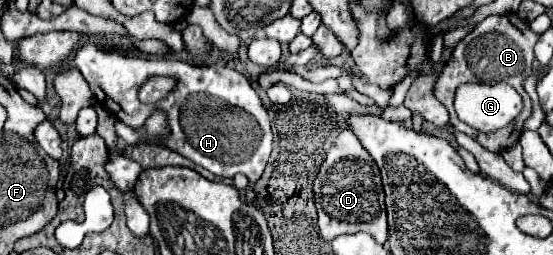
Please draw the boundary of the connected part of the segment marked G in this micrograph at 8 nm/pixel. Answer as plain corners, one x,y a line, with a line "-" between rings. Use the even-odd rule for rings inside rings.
463,83
455,93
459,119
481,133
509,125
517,117
517,105
521,105
521,97
517,97
517,91
507,83

